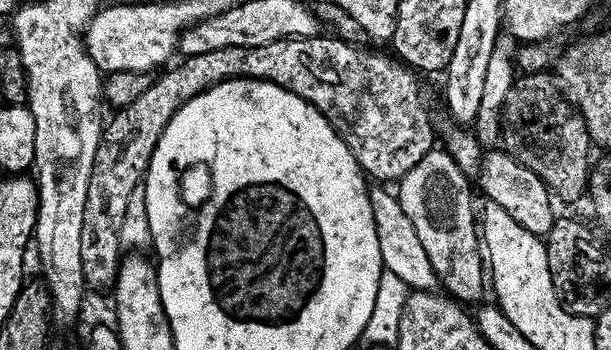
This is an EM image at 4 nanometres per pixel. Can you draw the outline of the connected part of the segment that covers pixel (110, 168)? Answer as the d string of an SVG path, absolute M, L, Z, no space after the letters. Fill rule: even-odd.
M329 35L298 36L250 48L223 46L223 50L207 50L207 54L186 56L180 61L182 64L174 63L165 70L170 72L162 71L162 76L158 80L154 79L147 86L147 90L143 90L143 94L135 98L135 102L116 109L112 113L114 116L104 121L101 141L95 150L95 162L91 166L91 182L87 182L87 206L83 206L83 230L79 237L79 259L83 262L83 278L90 289L109 290L117 282L123 259L119 238L123 214L127 211L131 190L135 190L135 186L144 181L151 154L159 142L159 134L163 134L167 122L175 114L175 110L179 110L179 106L219 82L250 76L253 80L275 82L291 90L291 94L299 94L299 98L315 106L319 114L327 118L330 126L341 135L343 142L347 142L351 154L355 154L361 171L366 177L373 179L374 176L377 182L400 181L407 174L407 170L411 170L411 166L415 166L415 162L423 158L423 154L434 151L433 120L429 117L429 108L425 105L425 96L421 93L420 82L417 81L418 73L392 55L389 57L381 52L368 52L368 47L350 44L348 40Z

